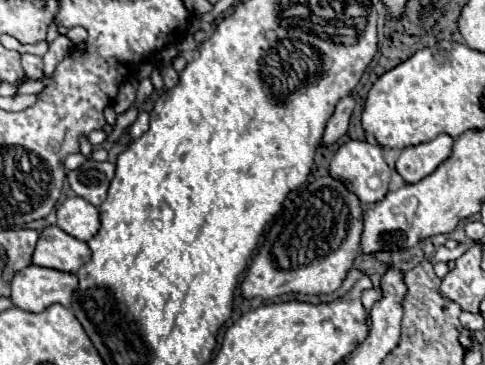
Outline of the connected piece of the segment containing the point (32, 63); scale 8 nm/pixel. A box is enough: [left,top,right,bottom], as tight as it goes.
[22,53,42,79]

